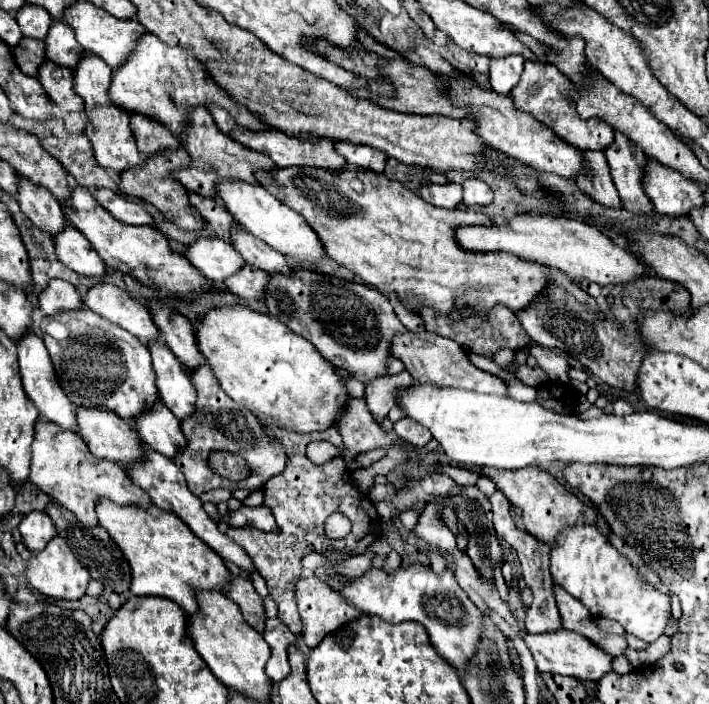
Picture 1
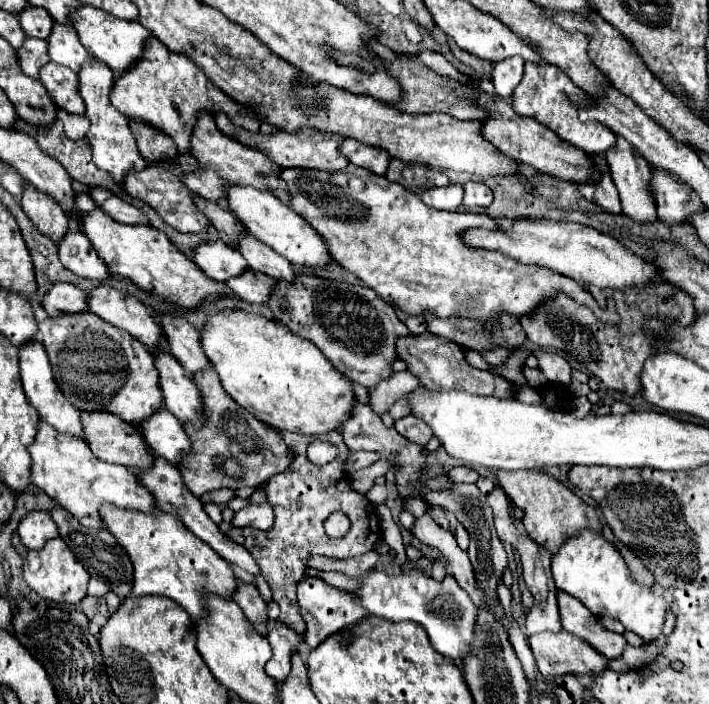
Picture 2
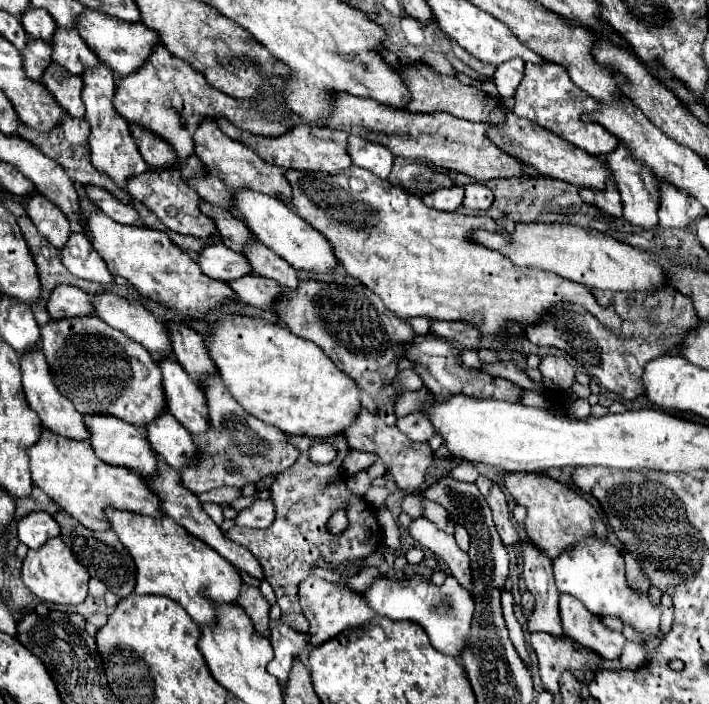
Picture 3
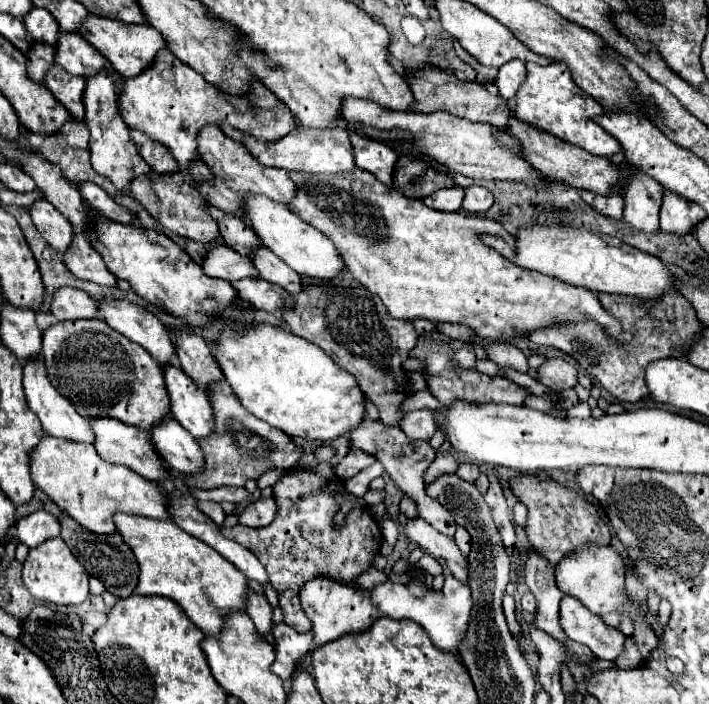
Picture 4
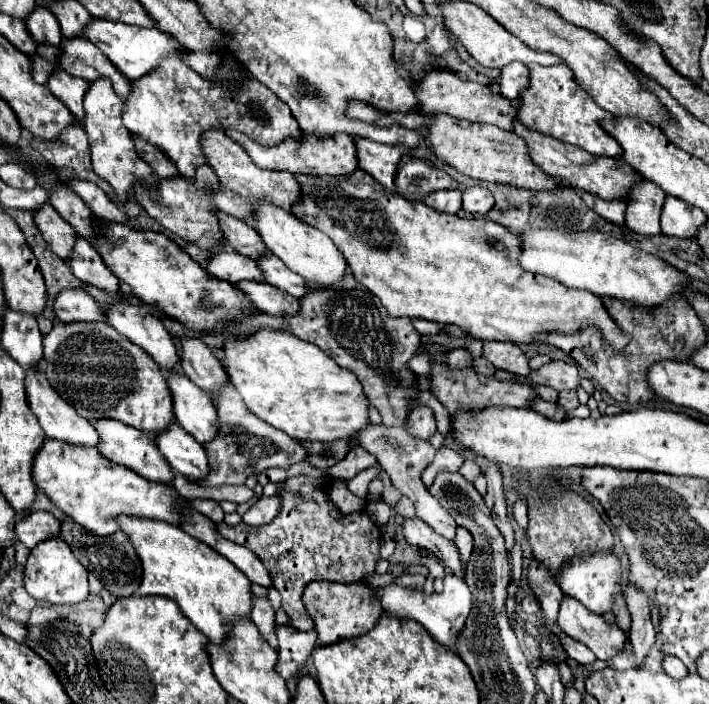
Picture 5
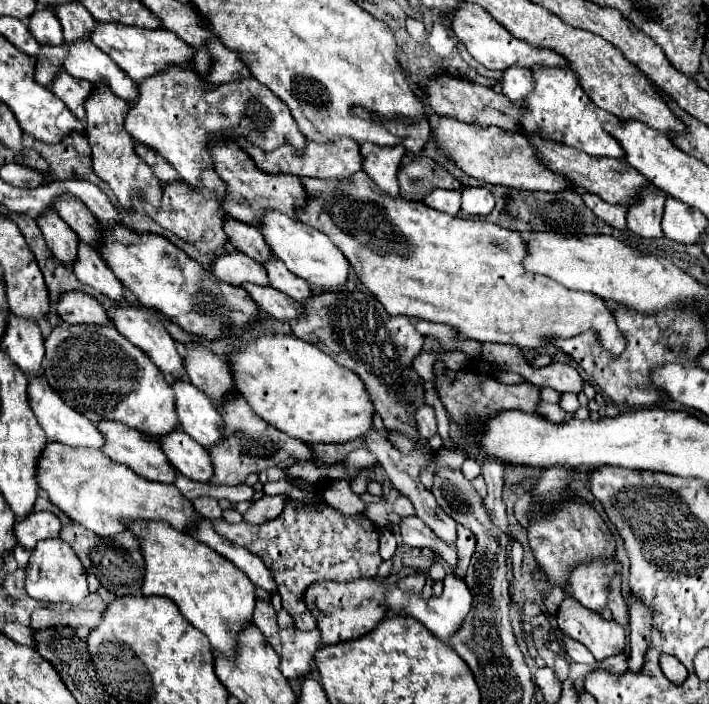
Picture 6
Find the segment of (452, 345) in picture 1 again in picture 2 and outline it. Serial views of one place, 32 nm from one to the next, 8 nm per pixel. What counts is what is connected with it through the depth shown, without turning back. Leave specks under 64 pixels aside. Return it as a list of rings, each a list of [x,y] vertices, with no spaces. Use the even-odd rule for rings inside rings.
[[[430,332],[404,336],[404,338],[396,340],[396,354],[400,360],[404,360],[408,364],[408,370],[420,380],[420,384],[430,390],[462,388],[462,390],[468,390],[474,394],[494,394],[498,398],[512,398],[512,384],[506,378],[470,366],[464,358],[464,350],[448,338],[442,338],[442,336],[436,336]]]

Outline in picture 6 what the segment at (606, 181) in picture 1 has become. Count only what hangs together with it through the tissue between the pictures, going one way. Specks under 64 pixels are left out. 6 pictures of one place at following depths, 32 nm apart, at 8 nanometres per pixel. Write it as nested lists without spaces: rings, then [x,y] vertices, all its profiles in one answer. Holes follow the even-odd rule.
[[[588,192],[582,194],[582,200],[606,224],[610,224],[610,226],[614,226],[618,230],[626,228],[626,212],[628,212],[628,208],[624,204],[608,204],[600,196],[588,194]]]

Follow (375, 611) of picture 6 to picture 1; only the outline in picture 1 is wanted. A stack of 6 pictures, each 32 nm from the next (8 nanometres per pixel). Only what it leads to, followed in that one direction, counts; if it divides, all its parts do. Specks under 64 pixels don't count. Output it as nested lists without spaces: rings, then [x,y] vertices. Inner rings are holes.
[[[306,576],[306,578],[298,580],[298,584],[296,584],[296,604],[298,604],[302,624],[304,624],[302,640],[308,648],[316,648],[316,644],[320,644],[320,640],[326,634],[334,632],[342,624],[360,616],[360,612],[356,608],[348,608],[348,604],[342,600],[342,596],[336,590],[332,590],[326,582],[316,580],[314,576]]]

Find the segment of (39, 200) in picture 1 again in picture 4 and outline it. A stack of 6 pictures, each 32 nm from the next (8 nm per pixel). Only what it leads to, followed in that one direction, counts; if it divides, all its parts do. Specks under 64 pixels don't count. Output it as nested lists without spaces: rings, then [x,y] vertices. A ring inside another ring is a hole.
[[[36,200],[36,204],[32,204],[32,208],[28,208],[28,212],[30,212],[32,222],[36,224],[38,232],[44,236],[44,240],[54,250],[64,254],[74,236],[72,224],[68,224],[68,220],[64,220],[64,216],[60,212],[56,212],[56,208],[52,208],[52,204],[48,204],[48,200]]]

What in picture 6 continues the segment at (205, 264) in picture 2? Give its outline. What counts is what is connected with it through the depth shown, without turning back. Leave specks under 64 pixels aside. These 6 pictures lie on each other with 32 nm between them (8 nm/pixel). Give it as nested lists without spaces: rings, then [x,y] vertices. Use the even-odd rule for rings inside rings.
[[[232,250],[218,256],[212,262],[210,270],[218,280],[228,282],[232,286],[240,286],[244,282],[252,282],[252,284],[260,284],[260,286],[270,284],[268,276],[266,276],[266,270],[262,268],[260,262],[254,262],[246,254],[232,252]]]

